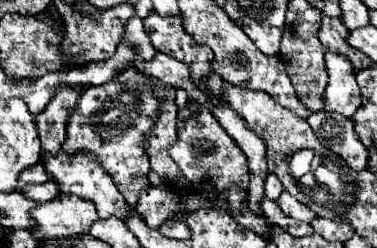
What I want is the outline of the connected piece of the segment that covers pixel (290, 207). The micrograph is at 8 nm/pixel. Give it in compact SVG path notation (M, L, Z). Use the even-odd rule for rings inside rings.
M287 191L279 197L279 207L283 209L285 215L289 215L289 217L293 217L293 219L297 219L297 221L311 223L311 221L317 217L309 207L305 207L303 203L299 203L299 201L297 201L295 197L291 197Z

